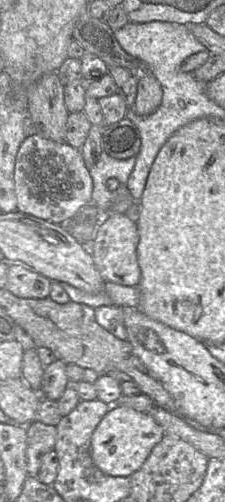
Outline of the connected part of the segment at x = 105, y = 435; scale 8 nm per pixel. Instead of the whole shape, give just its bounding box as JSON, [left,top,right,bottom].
[91,406,164,477]

